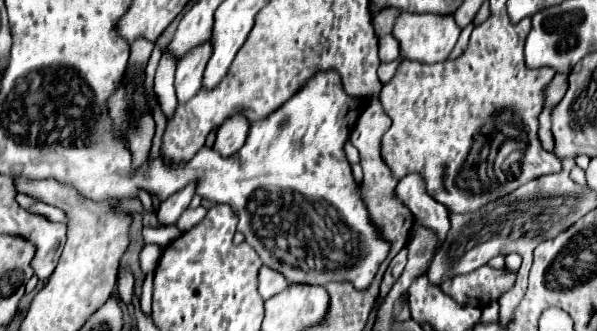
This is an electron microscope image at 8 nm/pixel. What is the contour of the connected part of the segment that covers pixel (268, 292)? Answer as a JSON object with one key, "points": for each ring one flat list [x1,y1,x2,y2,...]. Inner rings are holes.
{"points":[[262,267,258,279,260,279,260,287,258,289,260,289,260,295,262,295,264,301,274,297,274,295,278,295,278,293,282,293,288,287,286,277,278,275,278,271,270,271,270,267]]}

